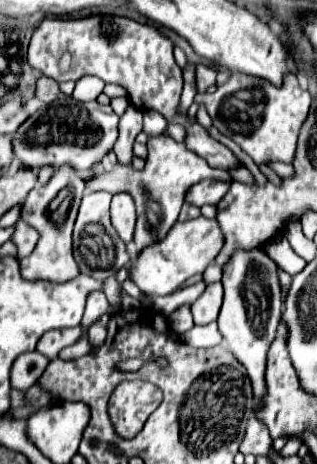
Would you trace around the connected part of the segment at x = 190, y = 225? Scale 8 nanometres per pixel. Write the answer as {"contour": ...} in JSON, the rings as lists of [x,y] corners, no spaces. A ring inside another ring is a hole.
{"contour":[[[203,216],[187,222],[177,222],[163,240],[149,244],[139,252],[133,266],[129,266],[129,280],[133,280],[143,294],[149,298],[159,298],[175,292],[187,278],[201,274],[209,262],[219,254],[223,246],[223,234],[217,220],[207,220]]]}

